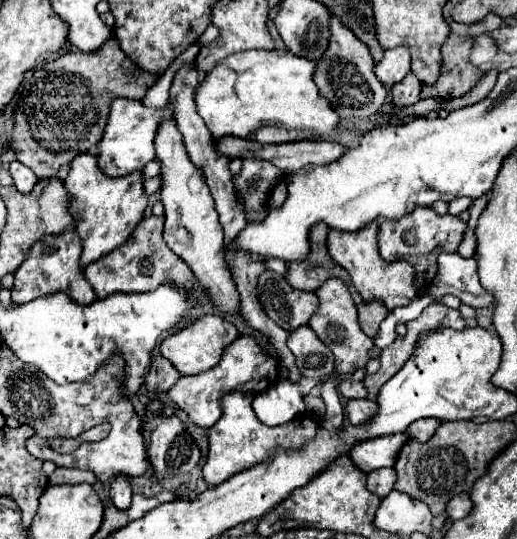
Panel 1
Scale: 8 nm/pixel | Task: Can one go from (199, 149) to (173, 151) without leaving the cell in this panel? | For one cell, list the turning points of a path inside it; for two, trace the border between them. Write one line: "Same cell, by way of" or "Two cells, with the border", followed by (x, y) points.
Two cells, with the border (173, 119), (176, 121), (178, 132), (181, 132), (182, 144), (185, 146), (189, 159), (199, 169), (202, 169), (215, 202)

